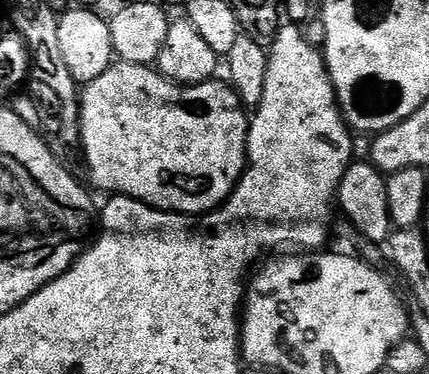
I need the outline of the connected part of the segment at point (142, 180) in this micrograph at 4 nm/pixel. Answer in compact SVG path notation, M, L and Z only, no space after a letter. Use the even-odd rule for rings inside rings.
M113 61L112 67L102 76L87 83L79 95L80 100L80 139L84 145L83 161L88 162L88 174L92 182L100 190L105 190L108 196L123 196L144 202L153 206L155 210L168 210L171 214L195 214L197 216L209 213L224 205L224 201L232 195L232 189L239 184L244 174L244 167L248 160L248 128L249 115L242 105L239 96L227 81L209 80L199 82L193 86L186 86L182 82L172 82L165 74L151 65L143 66L133 62Z

